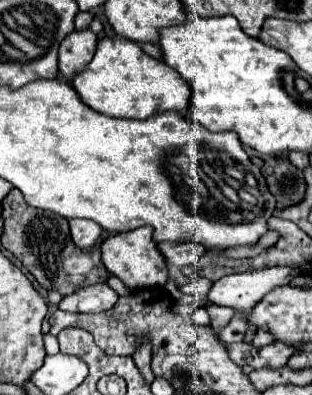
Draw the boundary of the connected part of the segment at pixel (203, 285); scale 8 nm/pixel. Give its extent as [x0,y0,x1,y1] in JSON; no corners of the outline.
[180,276,212,296]

